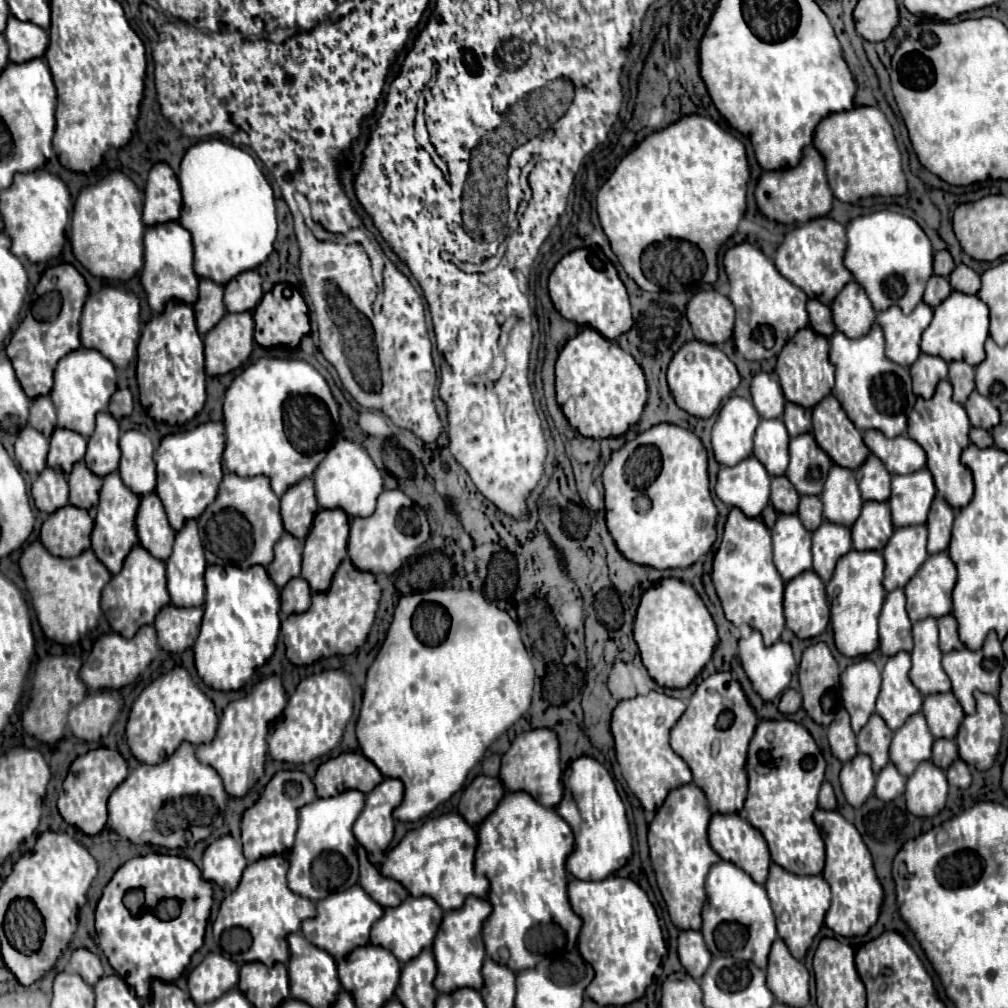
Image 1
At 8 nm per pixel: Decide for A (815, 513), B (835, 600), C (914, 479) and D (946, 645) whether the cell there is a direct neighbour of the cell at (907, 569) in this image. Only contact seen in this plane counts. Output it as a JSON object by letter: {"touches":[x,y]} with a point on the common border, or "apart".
{"A":"apart","B":{"touches":[883,572]},"C":{"touches":[910,526]},"D":"apart"}

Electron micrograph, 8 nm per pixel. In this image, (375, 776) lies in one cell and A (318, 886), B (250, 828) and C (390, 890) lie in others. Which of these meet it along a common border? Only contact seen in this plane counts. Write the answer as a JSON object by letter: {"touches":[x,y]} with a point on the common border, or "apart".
{"A":{"touches":[341,793]},"B":{"touches":[314,787]},"C":"apart"}

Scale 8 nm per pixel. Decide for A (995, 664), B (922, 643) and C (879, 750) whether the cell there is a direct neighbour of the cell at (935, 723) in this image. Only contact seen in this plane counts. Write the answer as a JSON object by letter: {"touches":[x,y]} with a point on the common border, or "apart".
{"A":{"touches":[958,702]},"B":{"touches":[937,693]},"C":"apart"}

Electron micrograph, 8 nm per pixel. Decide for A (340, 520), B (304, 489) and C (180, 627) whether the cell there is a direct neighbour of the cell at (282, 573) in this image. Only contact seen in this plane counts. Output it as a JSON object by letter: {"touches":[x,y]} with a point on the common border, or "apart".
{"A":{"touches":[301,557]},"B":{"touches":[294,536]},"C":"apart"}

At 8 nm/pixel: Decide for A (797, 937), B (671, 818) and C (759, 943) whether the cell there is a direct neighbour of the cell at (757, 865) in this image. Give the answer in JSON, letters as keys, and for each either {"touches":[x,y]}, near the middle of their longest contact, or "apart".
{"A":{"touches":[768,874]},"B":{"touches":[709,841]},"C":{"touches":[743,871]}}

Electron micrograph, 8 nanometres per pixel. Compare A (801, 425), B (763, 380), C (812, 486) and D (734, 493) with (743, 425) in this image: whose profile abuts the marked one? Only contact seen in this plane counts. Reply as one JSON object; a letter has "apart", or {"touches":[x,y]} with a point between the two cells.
{"A":"apart","B":{"touches":[755,408]},"C":"apart","D":{"touches":[737,463]}}

